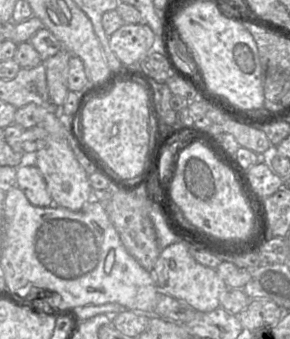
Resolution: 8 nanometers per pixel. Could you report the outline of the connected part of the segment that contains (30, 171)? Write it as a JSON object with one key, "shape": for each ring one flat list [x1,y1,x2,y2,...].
{"shape":[[22,164,17,167,16,184,32,205,38,207,53,205,45,180,34,164]]}

